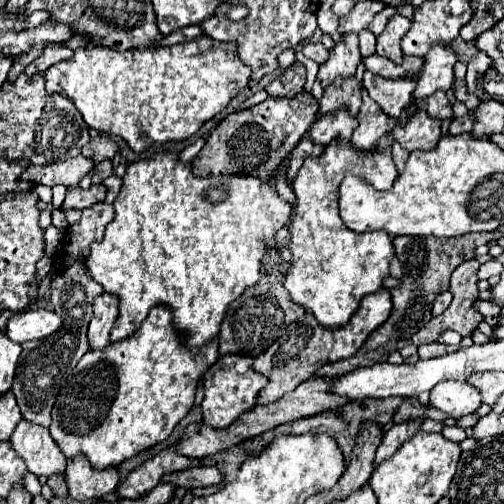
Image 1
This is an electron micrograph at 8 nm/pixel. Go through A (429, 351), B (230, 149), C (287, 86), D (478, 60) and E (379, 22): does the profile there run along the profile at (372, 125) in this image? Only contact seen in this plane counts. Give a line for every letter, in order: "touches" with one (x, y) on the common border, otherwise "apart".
A: apart
B: apart
C: apart
D: apart
E: apart

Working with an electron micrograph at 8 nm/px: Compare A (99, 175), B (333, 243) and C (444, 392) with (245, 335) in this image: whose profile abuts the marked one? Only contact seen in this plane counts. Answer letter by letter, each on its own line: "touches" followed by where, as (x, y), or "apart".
A: apart
B: touches (289, 292)
C: apart

